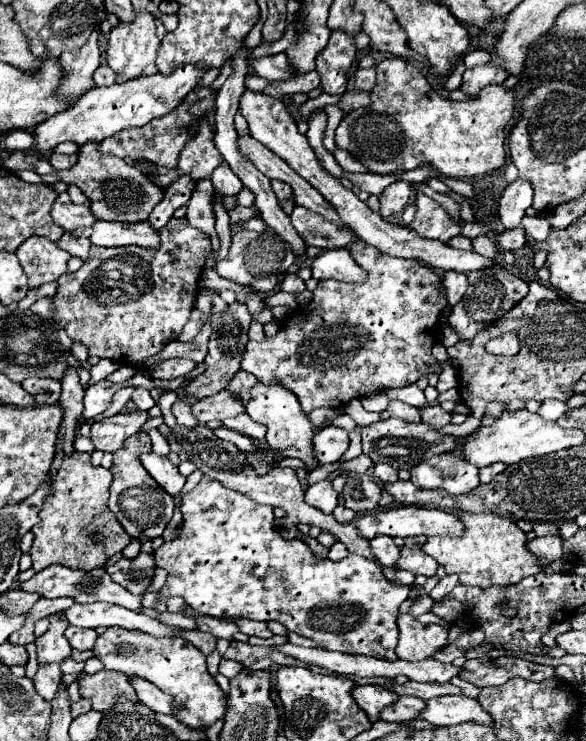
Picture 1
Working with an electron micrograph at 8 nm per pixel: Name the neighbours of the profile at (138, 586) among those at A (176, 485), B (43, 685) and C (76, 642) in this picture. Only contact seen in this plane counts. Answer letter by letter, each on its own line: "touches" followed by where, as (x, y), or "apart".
A: apart
B: apart
C: apart

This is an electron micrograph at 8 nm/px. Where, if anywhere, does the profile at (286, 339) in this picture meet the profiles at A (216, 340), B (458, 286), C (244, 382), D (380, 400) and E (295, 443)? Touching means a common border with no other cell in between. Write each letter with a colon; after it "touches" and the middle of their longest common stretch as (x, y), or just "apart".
A: touches (242, 354)
B: touches (444, 292)
C: touches (250, 372)
D: touches (371, 393)
E: touches (286, 388)

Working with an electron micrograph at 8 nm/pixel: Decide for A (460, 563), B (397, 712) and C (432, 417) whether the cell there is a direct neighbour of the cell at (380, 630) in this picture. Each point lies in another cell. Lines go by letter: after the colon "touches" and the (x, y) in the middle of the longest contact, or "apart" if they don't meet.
A: apart
B: apart
C: apart

